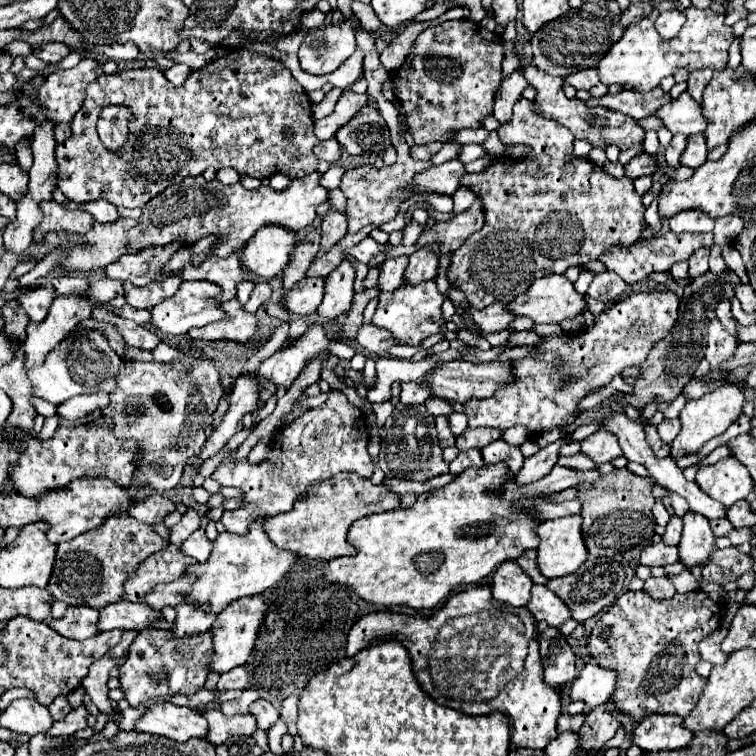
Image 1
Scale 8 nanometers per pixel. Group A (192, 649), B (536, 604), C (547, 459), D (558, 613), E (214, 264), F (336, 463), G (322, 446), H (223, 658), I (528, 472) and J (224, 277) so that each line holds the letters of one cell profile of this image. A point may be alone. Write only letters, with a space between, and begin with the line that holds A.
A
B D
C I
E J
F G
H

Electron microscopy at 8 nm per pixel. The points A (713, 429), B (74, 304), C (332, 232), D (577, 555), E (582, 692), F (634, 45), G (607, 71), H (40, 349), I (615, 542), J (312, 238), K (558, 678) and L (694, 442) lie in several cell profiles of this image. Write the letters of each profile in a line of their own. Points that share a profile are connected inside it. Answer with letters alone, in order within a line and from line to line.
A L
B H
C
D
E
F G
I
J
K

